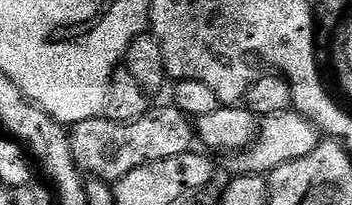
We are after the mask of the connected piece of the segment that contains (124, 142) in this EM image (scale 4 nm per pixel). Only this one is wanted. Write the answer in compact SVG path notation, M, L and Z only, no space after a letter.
M166 105L166 107L154 106L143 117L130 123L116 123L104 117L88 119L82 123L72 124L68 132L69 145L73 154L73 161L78 171L94 179L102 179L110 185L118 183L131 169L139 169L139 165L147 165L155 161L167 161L167 157L179 157L194 150L195 125L189 116L184 115L178 107Z

